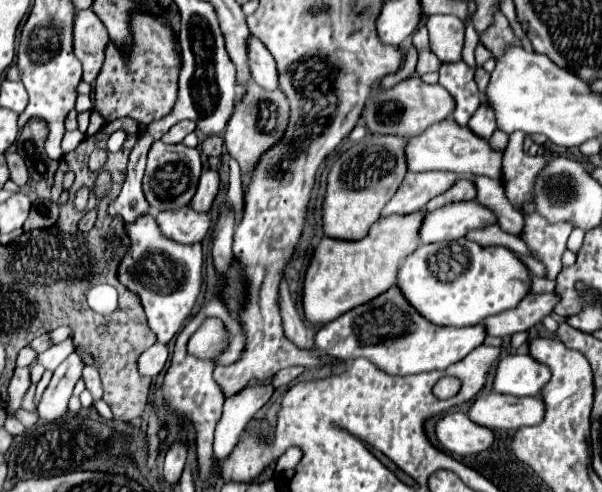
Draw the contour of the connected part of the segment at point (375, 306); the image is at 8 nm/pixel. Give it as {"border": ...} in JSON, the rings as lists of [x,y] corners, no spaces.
{"border":[[[392,287],[366,305],[360,305],[316,331],[316,347],[340,361],[368,359],[388,375],[414,375],[424,371],[444,371],[448,365],[464,359],[472,349],[482,345],[486,331],[476,327],[432,327],[422,315],[416,315],[404,297]]]}

